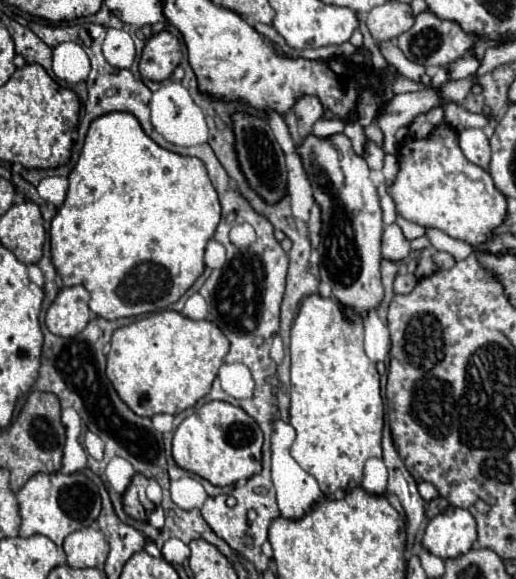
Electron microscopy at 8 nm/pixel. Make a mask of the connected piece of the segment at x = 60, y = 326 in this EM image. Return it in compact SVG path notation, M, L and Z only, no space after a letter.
M82 285L62 289L46 311L48 331L60 337L78 335L92 319L88 301L90 301L90 295Z

